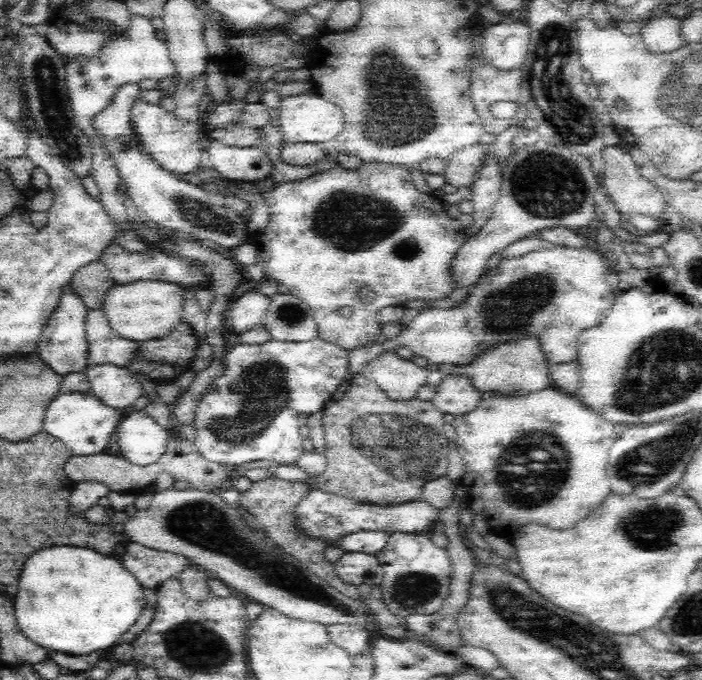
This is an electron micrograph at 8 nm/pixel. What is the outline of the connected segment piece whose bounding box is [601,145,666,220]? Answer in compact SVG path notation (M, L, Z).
M611 145L602 150L601 154L604 160L603 186L607 194L613 198L620 214L627 216L644 214L657 220L666 204L663 194L654 186L654 183L638 172L638 167L630 153Z

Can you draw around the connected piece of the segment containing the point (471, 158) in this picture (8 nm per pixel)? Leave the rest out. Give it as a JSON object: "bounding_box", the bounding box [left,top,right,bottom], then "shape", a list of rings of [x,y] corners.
{"bounding_box":[444,143,488,188],"shape":[[[478,143],[458,150],[448,160],[444,171],[445,182],[455,188],[469,187],[483,165],[488,144]]]}

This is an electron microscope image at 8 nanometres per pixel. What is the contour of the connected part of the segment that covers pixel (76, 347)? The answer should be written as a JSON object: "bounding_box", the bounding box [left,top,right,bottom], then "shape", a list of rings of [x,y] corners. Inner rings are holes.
{"bounding_box":[36,284,89,378],"shape":[[[66,284],[62,288],[62,296],[58,298],[58,306],[54,313],[43,326],[41,335],[38,339],[36,350],[37,356],[43,364],[50,368],[62,378],[67,374],[86,372],[88,358],[88,341],[86,338],[86,317],[89,310],[82,302],[81,298]]]}

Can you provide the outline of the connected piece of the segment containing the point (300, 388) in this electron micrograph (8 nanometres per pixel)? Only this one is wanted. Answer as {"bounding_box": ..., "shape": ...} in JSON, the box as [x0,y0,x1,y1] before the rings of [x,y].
{"bounding_box":[191,336,353,467],"shape":[[[319,336],[308,342],[271,340],[264,344],[228,346],[223,358],[223,371],[197,402],[191,422],[192,428],[195,428],[194,444],[200,455],[210,462],[232,467],[255,460],[295,465],[305,454],[300,426],[306,426],[310,414],[322,411],[332,401],[338,386],[353,376],[349,374],[348,353],[341,346],[326,342]]]}

